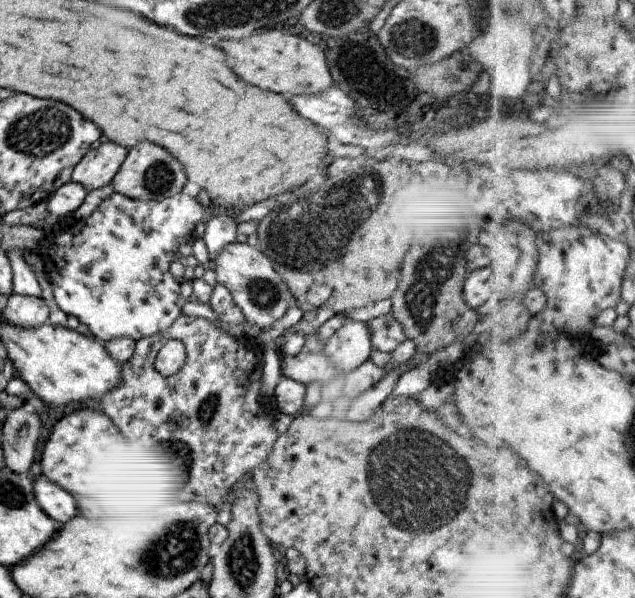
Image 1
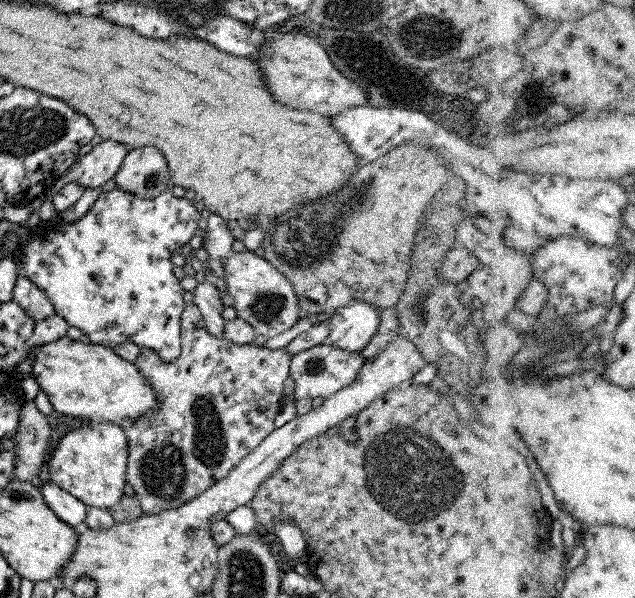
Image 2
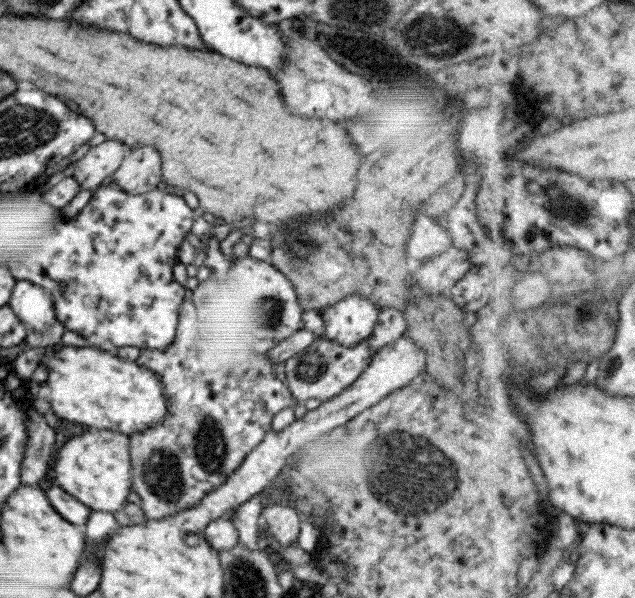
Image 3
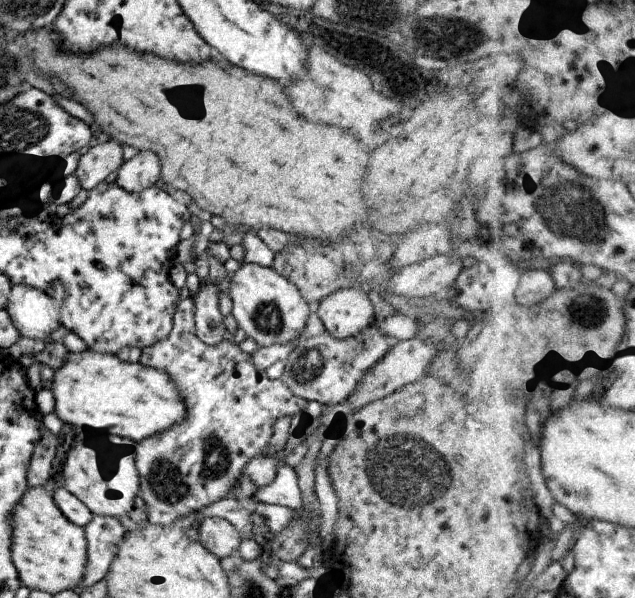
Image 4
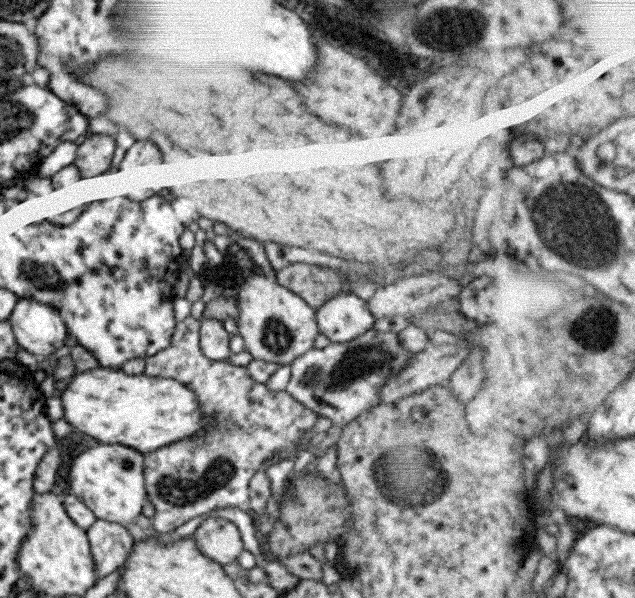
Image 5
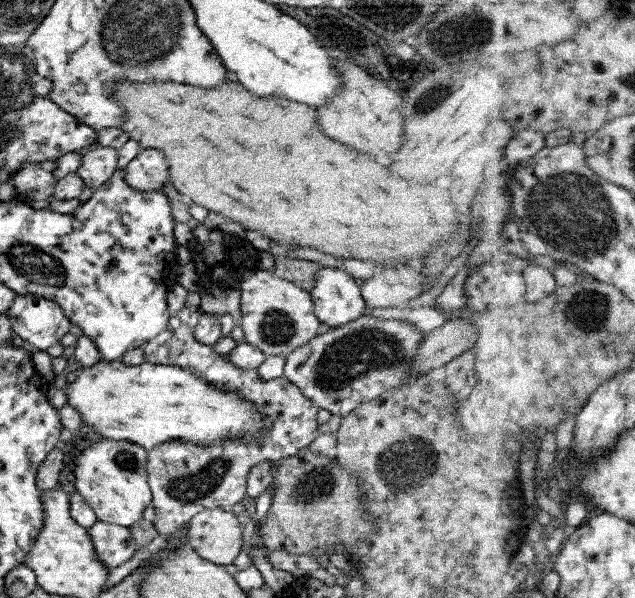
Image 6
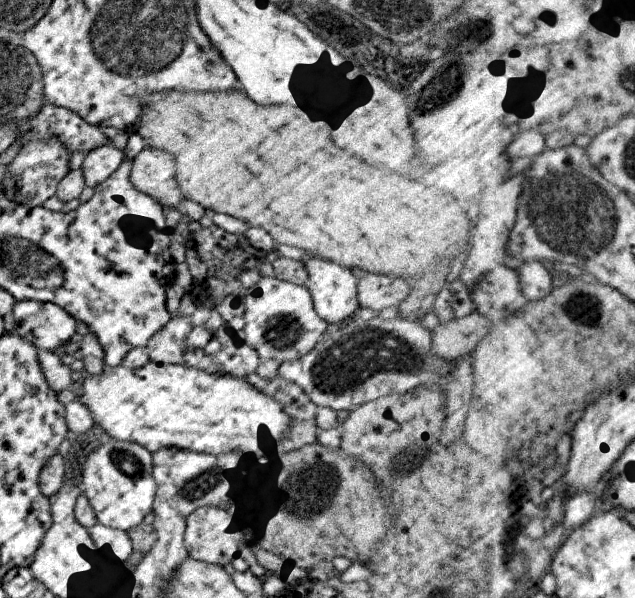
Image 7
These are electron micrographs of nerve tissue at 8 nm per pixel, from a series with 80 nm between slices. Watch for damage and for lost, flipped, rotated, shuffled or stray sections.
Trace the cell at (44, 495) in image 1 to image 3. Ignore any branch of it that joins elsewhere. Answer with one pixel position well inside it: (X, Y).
(75, 514)

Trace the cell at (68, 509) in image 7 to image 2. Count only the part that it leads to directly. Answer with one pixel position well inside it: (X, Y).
(37, 544)

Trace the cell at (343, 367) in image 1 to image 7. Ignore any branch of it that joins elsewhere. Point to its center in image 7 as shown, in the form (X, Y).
(333, 288)

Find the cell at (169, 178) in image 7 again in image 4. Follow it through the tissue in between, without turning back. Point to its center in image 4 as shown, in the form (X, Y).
(141, 171)

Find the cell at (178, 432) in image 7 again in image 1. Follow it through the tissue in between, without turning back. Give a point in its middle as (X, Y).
(62, 367)

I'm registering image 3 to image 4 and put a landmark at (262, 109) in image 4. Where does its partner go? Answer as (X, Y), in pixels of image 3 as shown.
(262, 109)

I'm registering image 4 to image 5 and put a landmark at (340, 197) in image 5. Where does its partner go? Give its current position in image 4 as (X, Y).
(337, 187)

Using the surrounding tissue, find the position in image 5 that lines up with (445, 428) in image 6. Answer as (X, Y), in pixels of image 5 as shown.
(448, 439)

